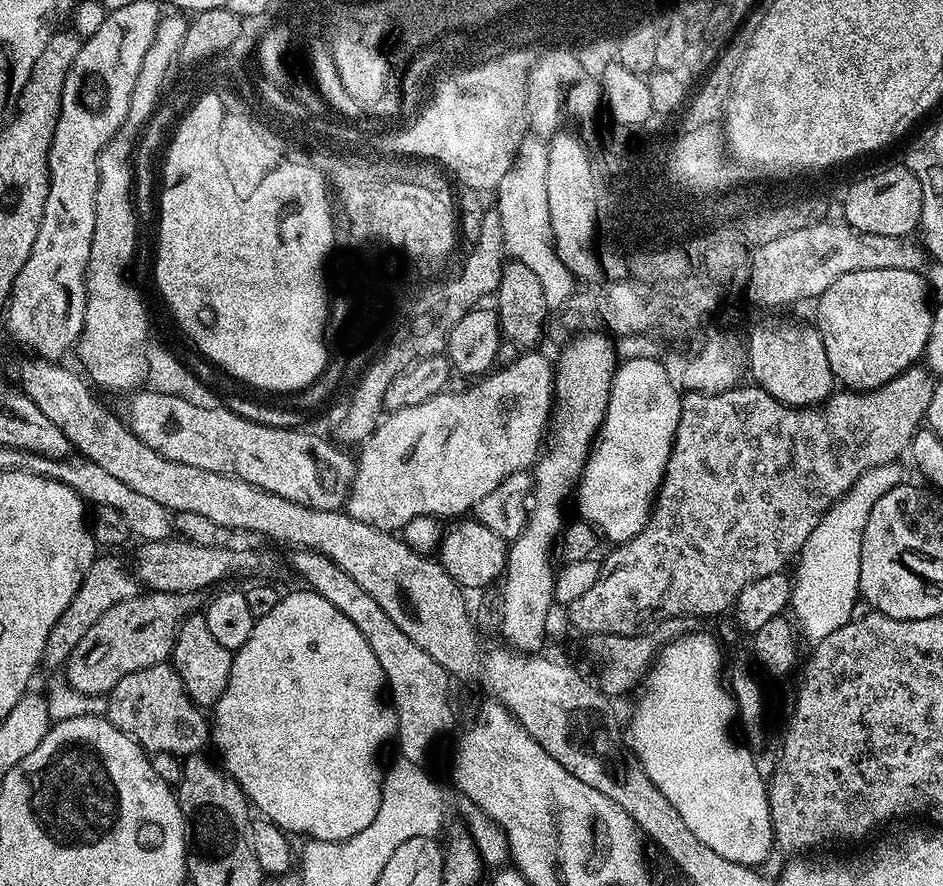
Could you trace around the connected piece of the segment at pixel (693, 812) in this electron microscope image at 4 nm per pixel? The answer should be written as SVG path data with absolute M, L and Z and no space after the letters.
M696 632L669 644L667 641L648 669L639 692L632 721L626 724L626 736L631 751L640 761L640 769L666 794L666 802L678 810L682 822L686 822L698 842L706 842L714 854L722 854L730 862L758 866L774 844L768 785L765 777L760 777L760 768L752 757L753 749L744 744L743 748L732 737L732 719L734 722L738 716L736 701L725 681L720 681L720 648L715 638Z

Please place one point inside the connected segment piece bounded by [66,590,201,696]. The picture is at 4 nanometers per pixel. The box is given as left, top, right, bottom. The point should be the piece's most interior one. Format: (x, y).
(139, 632)

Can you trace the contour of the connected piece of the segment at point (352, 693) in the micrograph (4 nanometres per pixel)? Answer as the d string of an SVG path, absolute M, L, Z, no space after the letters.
M285 591L278 606L274 606L270 614L257 620L250 638L246 638L241 648L235 649L226 690L210 712L210 740L213 745L216 743L215 755L224 771L235 778L240 789L248 797L251 807L255 811L257 808L263 819L276 824L285 833L297 832L301 838L348 840L361 833L378 812L385 773L382 764L380 766L380 751L383 750L384 743L391 741L397 733L396 713L386 699L382 666L378 666L378 658L374 658L374 650L370 650L370 642L362 638L362 630L358 630L358 626L354 626L354 622L350 622L350 618L346 618L342 610L330 606L330 602L317 592L303 591Z

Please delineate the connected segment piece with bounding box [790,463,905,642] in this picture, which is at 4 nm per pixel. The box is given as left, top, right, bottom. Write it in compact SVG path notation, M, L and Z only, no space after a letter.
M895 463L866 470L866 474L854 482L850 491L829 508L818 526L814 526L810 538L806 538L800 547L790 612L803 639L805 636L809 642L815 642L826 638L826 634L834 634L834 630L852 619L854 606L861 599L862 534L866 530L866 522L870 522L870 510L874 510L874 502L878 502L882 494L894 490L894 486L905 479L900 467L899 463Z

